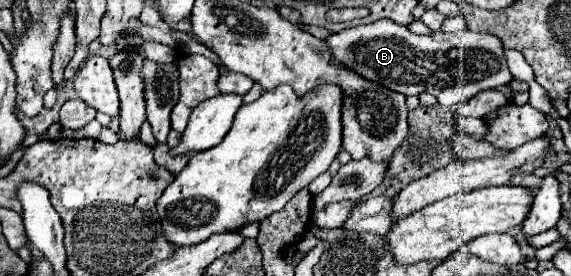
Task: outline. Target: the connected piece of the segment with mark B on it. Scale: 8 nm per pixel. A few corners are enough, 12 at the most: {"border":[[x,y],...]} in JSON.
{"border":[[332,33],[334,61],[456,107],[512,81],[492,33]]}

